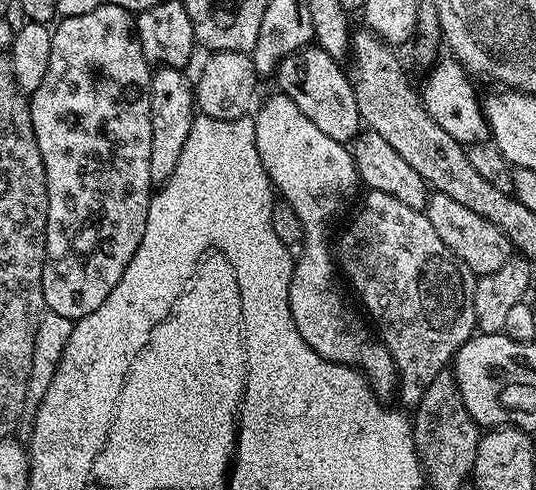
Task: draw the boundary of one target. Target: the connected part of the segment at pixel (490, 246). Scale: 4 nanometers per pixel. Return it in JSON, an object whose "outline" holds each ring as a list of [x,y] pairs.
{"outline":[[[434,192],[427,202],[427,212],[435,231],[439,231],[439,239],[447,243],[447,247],[456,255],[457,260],[477,277],[491,275],[491,271],[499,271],[503,263],[507,263],[511,256],[509,236],[495,223],[483,219],[463,203],[455,203],[447,195]]]}

